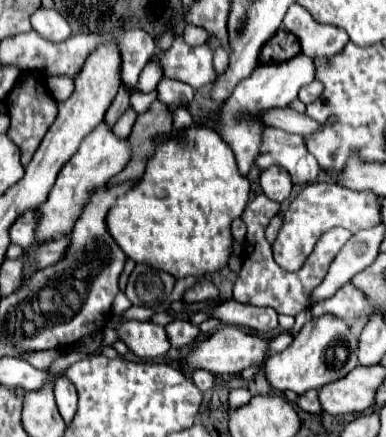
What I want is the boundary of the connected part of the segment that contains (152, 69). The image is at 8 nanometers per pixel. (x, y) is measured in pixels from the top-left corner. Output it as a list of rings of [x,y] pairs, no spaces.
[[[150,60],[150,62],[146,64],[146,68],[142,70],[142,74],[140,74],[140,82],[138,82],[136,86],[132,86],[130,90],[132,90],[132,92],[134,92],[134,90],[152,92],[152,90],[156,88],[156,82],[158,82],[160,78],[164,78],[164,72],[160,70],[160,62]]]

